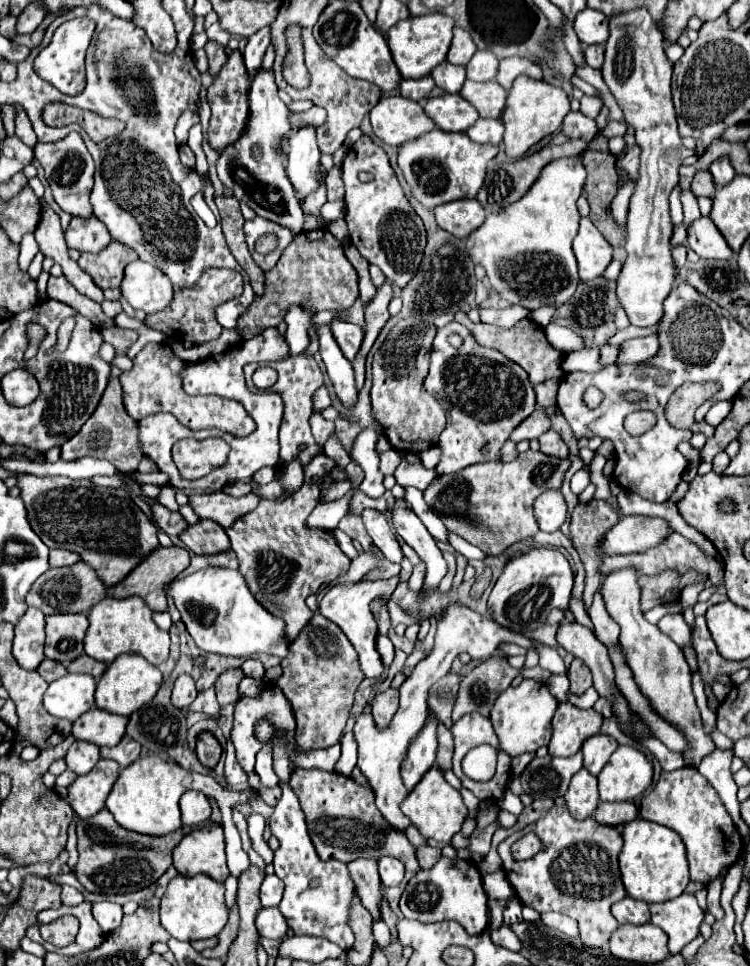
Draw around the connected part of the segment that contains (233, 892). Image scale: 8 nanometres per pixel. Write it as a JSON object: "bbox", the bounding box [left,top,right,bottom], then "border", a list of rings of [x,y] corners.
{"bbox":[225,876,237,908],"border":[[[229,876],[229,878],[225,880],[225,900],[227,900],[227,906],[229,906],[229,908],[233,906],[235,896],[237,896],[237,878],[235,878],[235,876]]]}

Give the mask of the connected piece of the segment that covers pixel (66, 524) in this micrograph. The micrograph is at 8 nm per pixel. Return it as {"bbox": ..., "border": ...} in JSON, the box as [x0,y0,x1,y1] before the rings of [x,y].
{"bbox":[17,474,159,588],"border":[[[21,474],[17,480],[33,532],[49,548],[77,552],[109,588],[125,580],[125,576],[159,548],[155,524],[133,502],[127,488],[101,488],[89,480],[39,478],[33,474]]]}

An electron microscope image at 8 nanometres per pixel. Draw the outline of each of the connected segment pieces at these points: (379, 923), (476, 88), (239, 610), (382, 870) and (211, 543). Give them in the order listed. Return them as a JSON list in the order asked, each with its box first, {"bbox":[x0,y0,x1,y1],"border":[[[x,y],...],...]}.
[{"bbox":[371,920,389,946],"border":[[[373,920],[371,922],[371,930],[373,930],[373,938],[379,946],[385,946],[389,944],[389,928],[383,920]]]},{"bbox":[459,80,507,118],"border":[[[467,80],[459,92],[467,102],[471,102],[481,118],[501,118],[505,108],[507,90],[493,82],[471,82]]]},{"bbox":[167,570,289,659],"border":[[[199,570],[183,580],[173,580],[167,586],[167,592],[171,592],[187,632],[201,650],[237,658],[255,658],[257,654],[279,656],[281,659],[287,656],[289,638],[285,634],[285,622],[257,604],[239,570]]]},{"bbox":[379,858,405,886],"border":[[[379,858],[379,874],[381,874],[381,882],[385,886],[399,886],[405,874],[403,862],[397,858]]]},{"bbox":[179,520,231,556],"border":[[[199,520],[197,524],[189,526],[179,538],[191,552],[199,556],[215,556],[231,550],[225,530],[213,520]]]}]

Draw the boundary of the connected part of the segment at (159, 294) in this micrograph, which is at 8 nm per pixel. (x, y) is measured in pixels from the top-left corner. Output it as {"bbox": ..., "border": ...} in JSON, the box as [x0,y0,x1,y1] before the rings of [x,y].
{"bbox":[121,260,173,316],"border":[[[135,260],[125,268],[121,292],[135,310],[145,312],[147,316],[165,310],[173,300],[169,278],[159,268],[141,260]]]}

